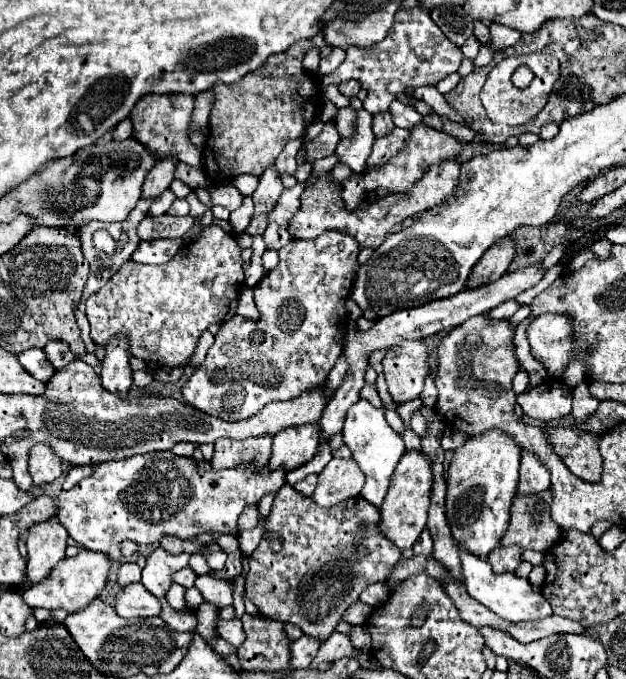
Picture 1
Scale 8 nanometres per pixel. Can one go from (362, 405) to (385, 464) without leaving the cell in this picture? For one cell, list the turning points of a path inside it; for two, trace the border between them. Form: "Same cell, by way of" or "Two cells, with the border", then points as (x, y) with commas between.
Same cell, by way of (378, 435)

